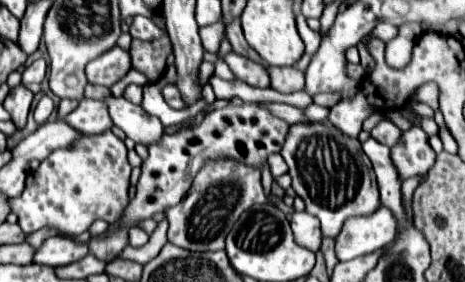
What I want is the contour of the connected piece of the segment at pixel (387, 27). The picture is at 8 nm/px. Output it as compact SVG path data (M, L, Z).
M380 22L370 34L368 38L380 38L382 42L390 42L392 38L396 38L398 34L398 28L394 24L386 24L386 22Z

